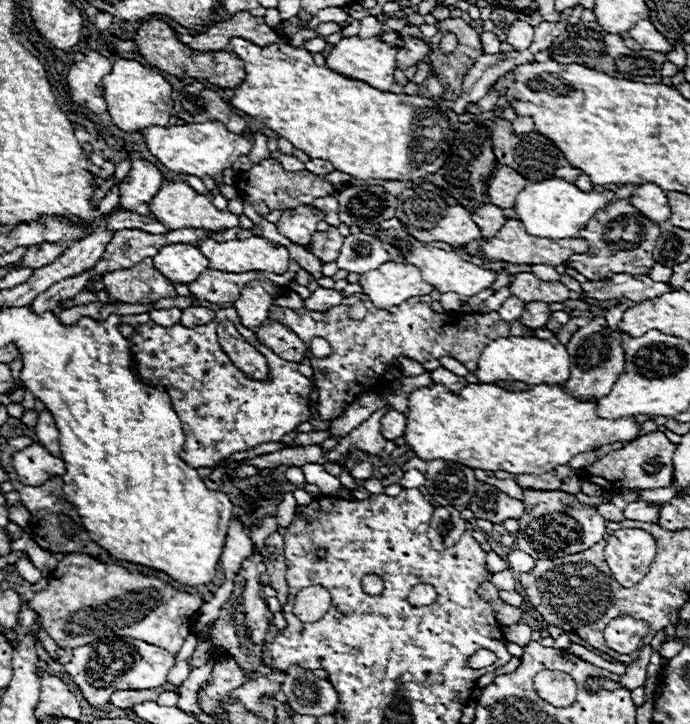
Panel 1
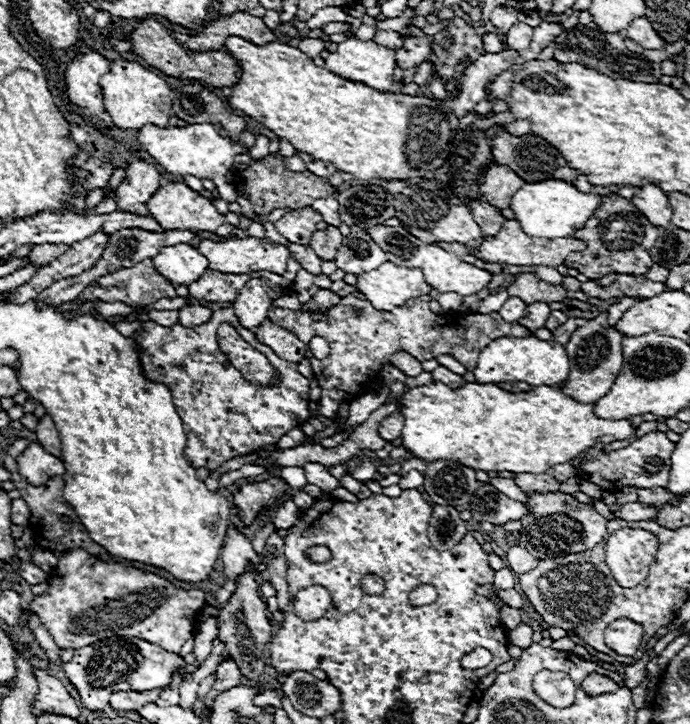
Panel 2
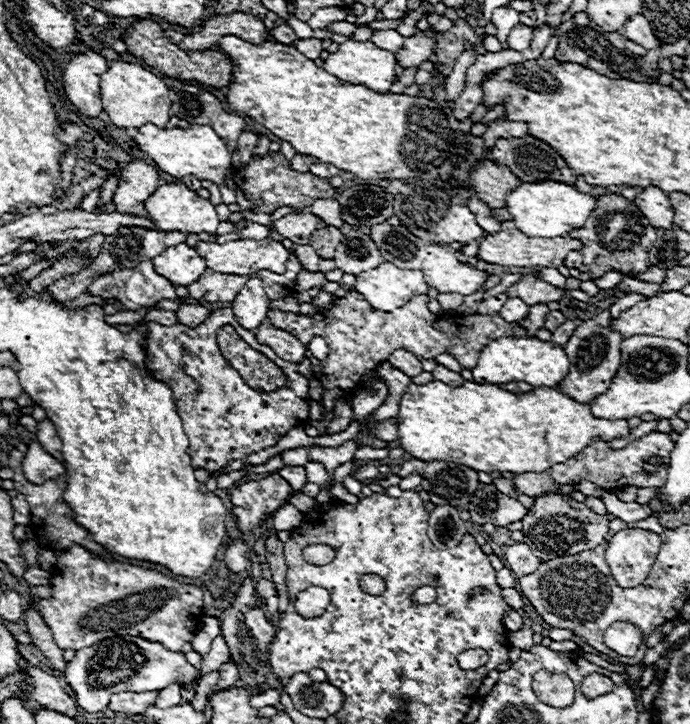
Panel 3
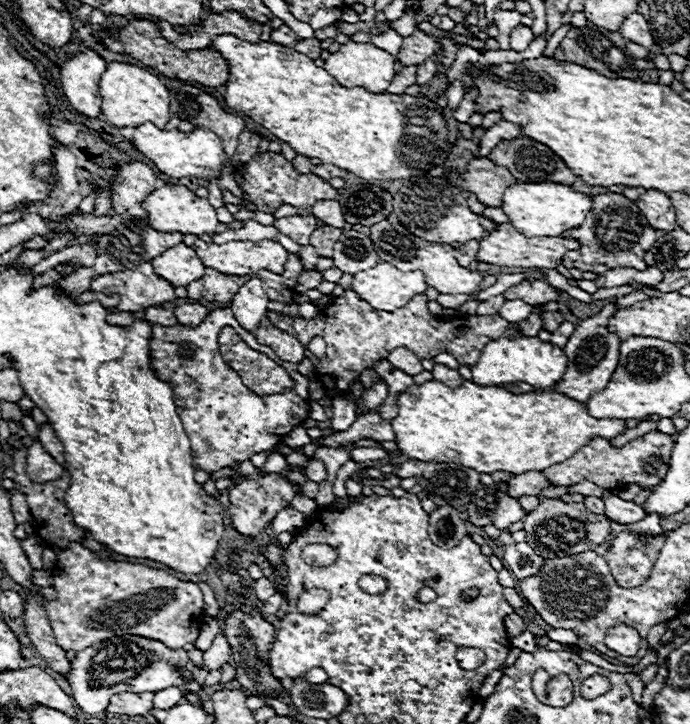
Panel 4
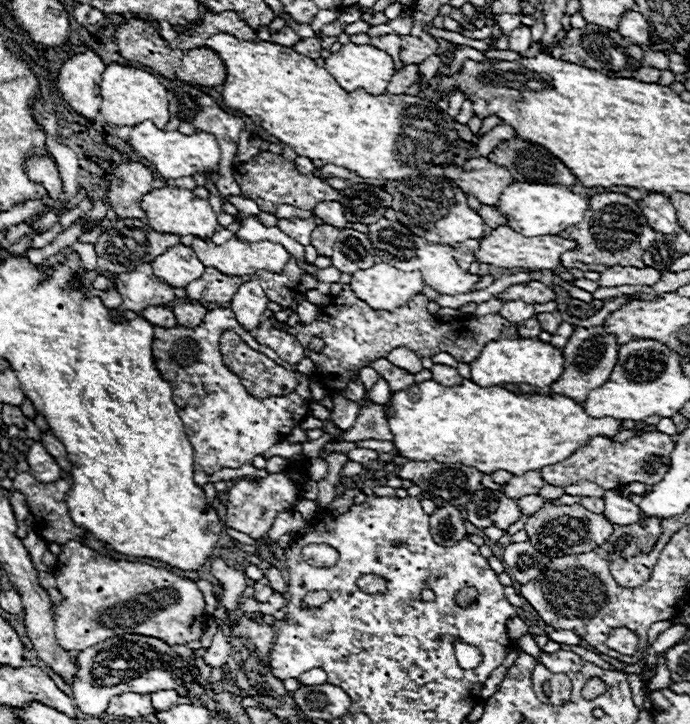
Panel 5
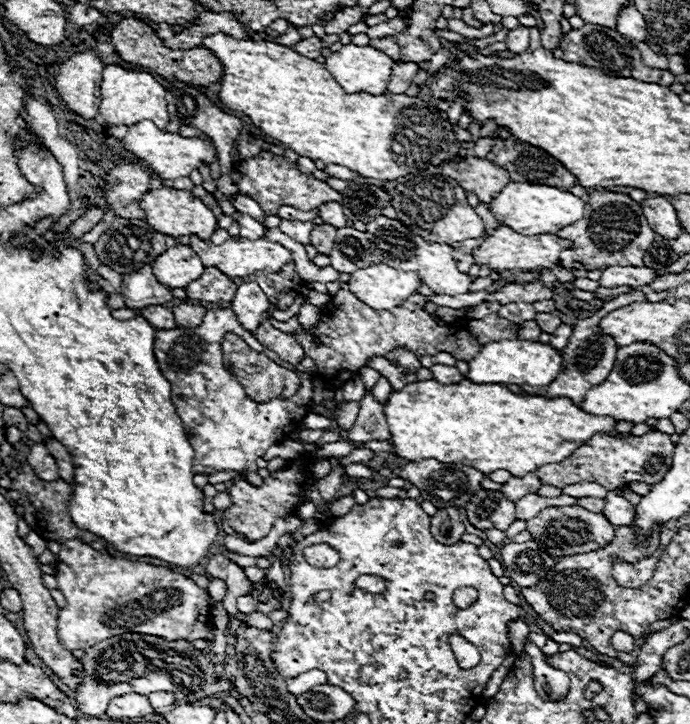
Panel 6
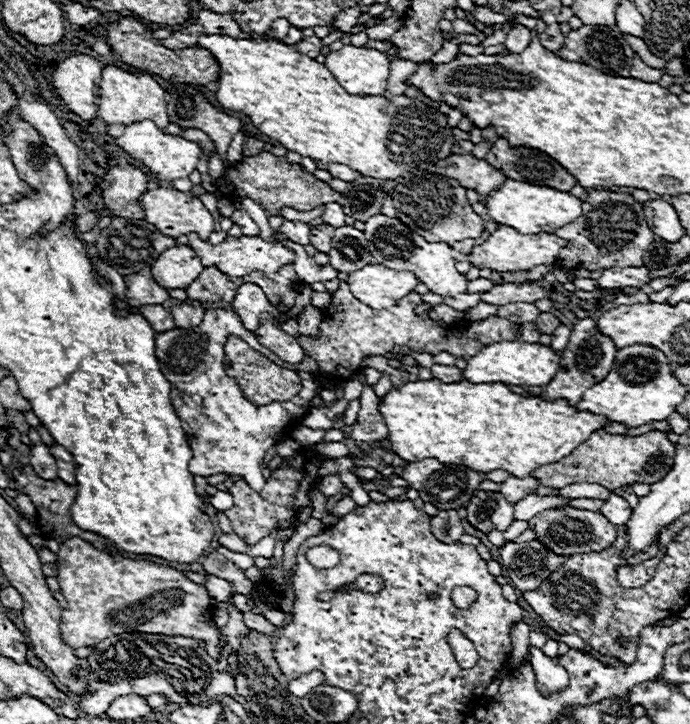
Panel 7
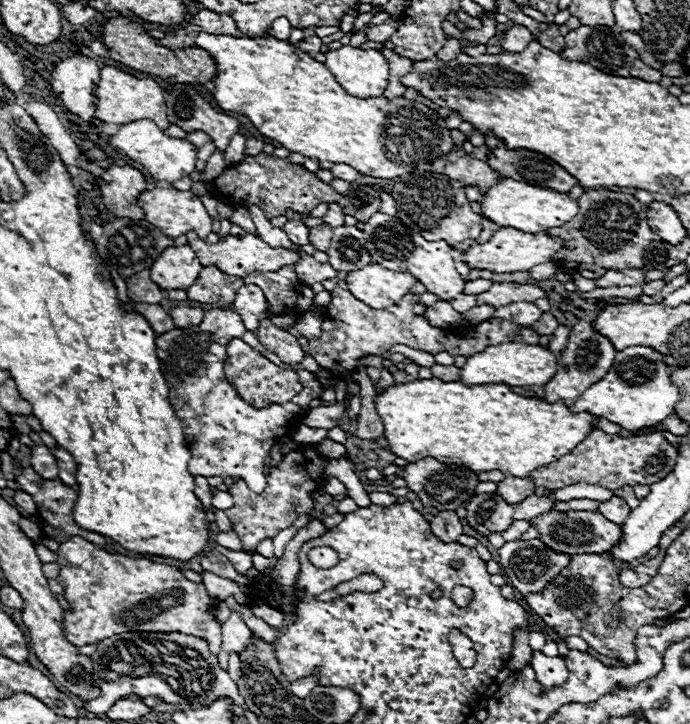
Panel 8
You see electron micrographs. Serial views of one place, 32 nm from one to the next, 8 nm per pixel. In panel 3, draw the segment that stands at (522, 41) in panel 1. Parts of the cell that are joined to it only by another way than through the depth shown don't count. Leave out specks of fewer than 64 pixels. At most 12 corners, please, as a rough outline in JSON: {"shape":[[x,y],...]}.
{"shape":[[516,24],[508,36],[508,46],[522,52],[530,46],[532,28]]}

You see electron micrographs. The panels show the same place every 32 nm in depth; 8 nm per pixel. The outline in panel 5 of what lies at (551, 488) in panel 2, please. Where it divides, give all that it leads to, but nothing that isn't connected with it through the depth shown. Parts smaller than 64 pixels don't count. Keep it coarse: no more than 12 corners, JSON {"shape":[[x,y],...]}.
{"shape":[[538,472],[512,476],[502,492],[518,500],[544,486]]}

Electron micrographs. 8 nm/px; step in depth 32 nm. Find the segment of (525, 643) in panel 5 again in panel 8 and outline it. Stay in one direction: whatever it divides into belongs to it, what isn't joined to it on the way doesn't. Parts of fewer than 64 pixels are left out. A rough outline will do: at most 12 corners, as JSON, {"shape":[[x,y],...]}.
{"shape":[[534,652],[530,666],[542,686],[560,686],[568,678],[564,656]]}

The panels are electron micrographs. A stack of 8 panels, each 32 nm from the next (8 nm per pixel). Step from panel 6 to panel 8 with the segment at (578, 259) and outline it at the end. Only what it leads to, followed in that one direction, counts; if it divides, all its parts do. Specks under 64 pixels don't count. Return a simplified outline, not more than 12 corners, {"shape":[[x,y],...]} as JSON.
{"shape":[[586,190],[546,230],[564,268],[644,268],[654,232],[632,194]]}

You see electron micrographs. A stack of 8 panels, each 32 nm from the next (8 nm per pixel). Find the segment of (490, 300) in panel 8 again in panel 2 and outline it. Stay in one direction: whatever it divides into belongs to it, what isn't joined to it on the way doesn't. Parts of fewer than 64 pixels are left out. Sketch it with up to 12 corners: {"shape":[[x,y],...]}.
{"shape":[[520,274],[510,296],[526,304],[562,302],[564,286],[548,284],[534,274]]}

